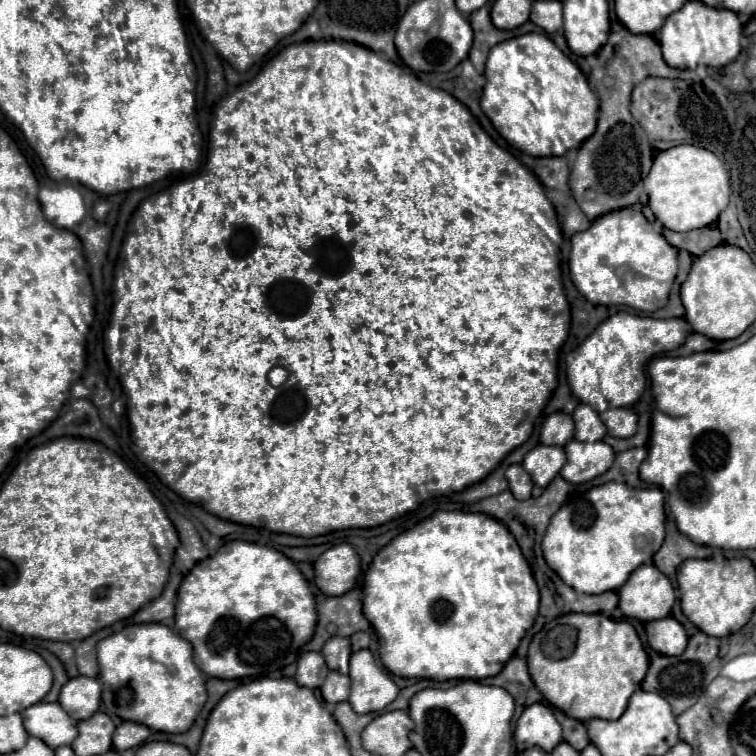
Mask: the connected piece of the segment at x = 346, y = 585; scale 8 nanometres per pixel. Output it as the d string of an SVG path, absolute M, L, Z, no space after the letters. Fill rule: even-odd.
M349 543L327 549L315 561L315 585L331 597L345 595L355 587L359 575L359 555Z

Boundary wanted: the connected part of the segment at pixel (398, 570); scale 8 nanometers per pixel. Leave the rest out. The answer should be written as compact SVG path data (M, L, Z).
M437 511L433 517L421 521L413 529L397 535L391 543L387 543L375 557L371 567L365 573L365 587L363 588L363 613L367 621L373 625L377 639L379 639L379 657L387 671L399 677L421 677L421 679L437 679L437 681L451 681L451 679L485 679L497 675L505 663L515 655L519 641L525 637L525 631L531 629L539 611L539 588L533 581L531 569L521 555L521 549L509 529L483 513L463 513L463 511Z

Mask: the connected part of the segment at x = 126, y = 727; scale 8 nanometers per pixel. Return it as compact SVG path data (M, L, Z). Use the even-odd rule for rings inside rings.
M125 721L121 723L115 733L113 733L113 747L117 751L123 751L123 749L131 749L131 747L137 747L137 745L143 745L149 737L149 727L145 725L139 725L139 723L131 723L131 721Z

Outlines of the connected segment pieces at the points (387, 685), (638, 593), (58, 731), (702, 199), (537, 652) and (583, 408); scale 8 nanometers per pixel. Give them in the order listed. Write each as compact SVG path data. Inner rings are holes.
M363 649L351 655L351 695L349 703L355 713L379 713L383 711L399 693L389 673L381 669L371 651Z
M649 563L637 567L617 595L623 615L639 621L663 619L671 613L675 603L675 589L671 581Z
M35 703L21 711L21 717L25 731L53 749L71 745L77 737L77 723L65 715L59 703Z
M677 145L657 153L653 167L645 179L649 207L655 219L671 231L693 231L715 227L717 217L729 205L729 173L721 159L711 151L695 145Z
M568 613L559 616L555 621L545 625L542 631L537 633L530 644L526 657L529 675L535 683L535 687L543 693L543 697L557 709L561 709L565 715L577 719L577 721L589 721L589 719L607 719L607 721L615 721L623 715L623 711L627 709L629 697L633 695L633 691L641 685L643 677L645 677L650 661L635 629L627 623L627 621L613 621L605 615L585 615L585 613ZM553 624L569 625L577 630L577 647L575 651L567 657L567 659L559 659L553 661L546 657L541 650L541 640L536 635L546 633Z
M579 403L575 407L573 423L575 423L575 439L581 441L601 441L607 433L605 425L599 419L599 413L585 403Z

